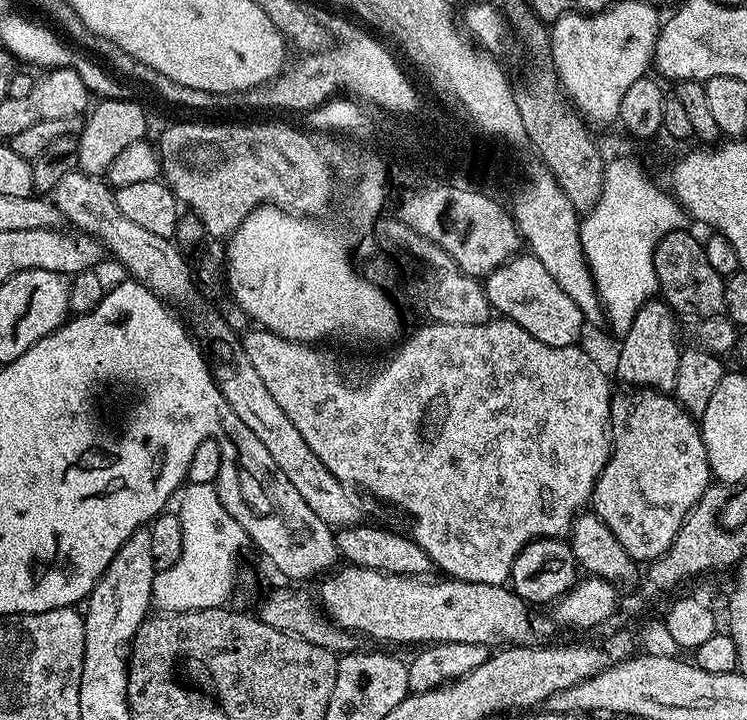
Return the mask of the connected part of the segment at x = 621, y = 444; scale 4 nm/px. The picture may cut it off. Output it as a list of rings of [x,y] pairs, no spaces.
[[[632,388],[617,391],[612,397],[610,435],[612,452],[606,466],[592,487],[591,511],[610,526],[610,534],[622,542],[622,550],[637,562],[653,562],[670,550],[675,535],[692,513],[713,479],[708,455],[697,417],[677,402],[675,395],[654,388]]]

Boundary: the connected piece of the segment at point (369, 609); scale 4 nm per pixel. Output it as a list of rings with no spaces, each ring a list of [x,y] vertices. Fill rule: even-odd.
[[[340,566],[319,581],[318,604],[328,619],[340,628],[357,634],[365,632],[370,639],[385,640],[388,644],[427,646],[431,643],[466,642],[489,646],[532,646],[537,643],[536,628],[532,625],[533,609],[511,587],[451,578],[428,579],[419,576],[395,576],[369,568]]]

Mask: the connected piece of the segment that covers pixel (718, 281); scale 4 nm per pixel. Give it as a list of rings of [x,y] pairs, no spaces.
[[[688,230],[666,234],[656,244],[656,253],[652,259],[656,270],[656,282],[659,295],[664,303],[672,307],[672,311],[695,318],[719,317],[726,306],[725,277],[710,266],[706,258],[703,243],[688,233]]]

